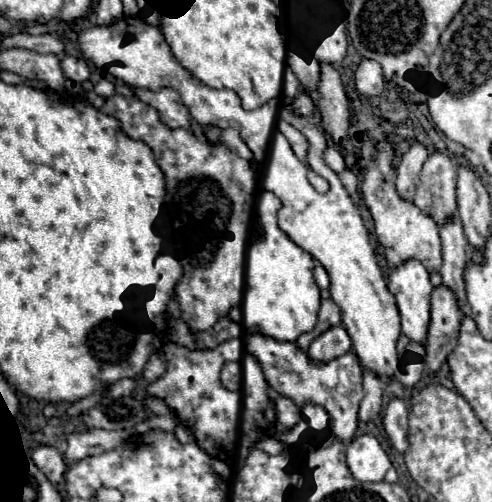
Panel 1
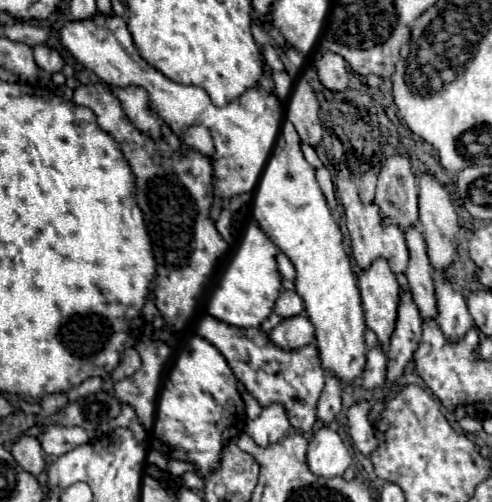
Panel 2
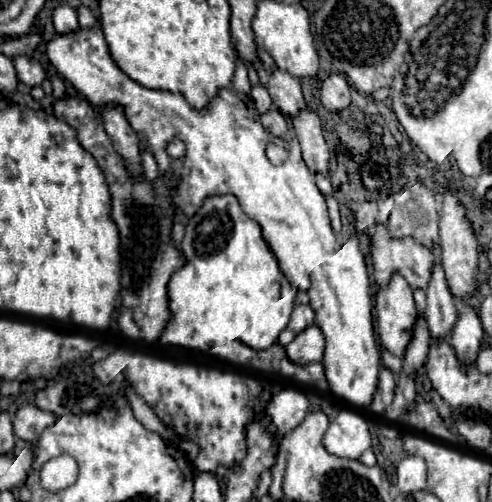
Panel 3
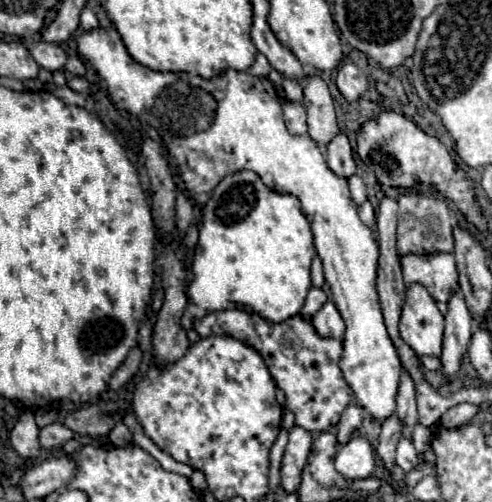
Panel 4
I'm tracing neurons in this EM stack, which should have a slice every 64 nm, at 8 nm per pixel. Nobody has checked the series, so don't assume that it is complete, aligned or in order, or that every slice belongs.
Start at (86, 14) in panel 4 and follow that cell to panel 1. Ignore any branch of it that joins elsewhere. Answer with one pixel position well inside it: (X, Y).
(110, 9)

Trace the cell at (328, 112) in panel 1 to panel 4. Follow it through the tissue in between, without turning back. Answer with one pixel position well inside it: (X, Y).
(341, 161)

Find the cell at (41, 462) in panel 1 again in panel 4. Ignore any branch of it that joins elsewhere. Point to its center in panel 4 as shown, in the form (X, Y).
(25, 437)

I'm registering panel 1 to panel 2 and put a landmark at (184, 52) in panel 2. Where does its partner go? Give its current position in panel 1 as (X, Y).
(216, 58)

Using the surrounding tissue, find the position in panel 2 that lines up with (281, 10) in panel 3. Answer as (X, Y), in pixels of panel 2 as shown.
(306, 4)

